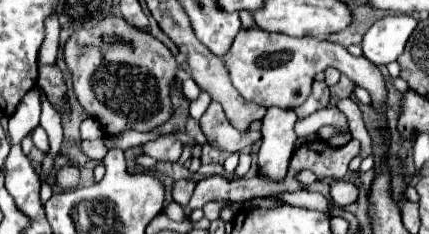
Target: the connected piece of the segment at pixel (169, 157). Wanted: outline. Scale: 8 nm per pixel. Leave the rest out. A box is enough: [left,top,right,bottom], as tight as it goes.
[141,134,181,162]

